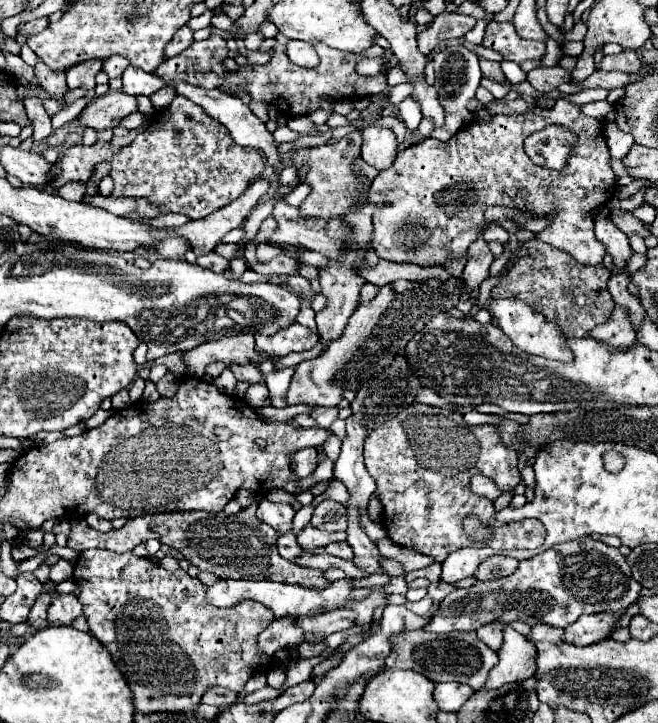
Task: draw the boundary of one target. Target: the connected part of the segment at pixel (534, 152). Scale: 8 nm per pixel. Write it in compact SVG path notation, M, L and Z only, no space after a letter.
M549 126L545 130L531 134L525 140L525 152L539 166L563 170L573 142L575 142L575 138L569 130L565 130L561 126Z

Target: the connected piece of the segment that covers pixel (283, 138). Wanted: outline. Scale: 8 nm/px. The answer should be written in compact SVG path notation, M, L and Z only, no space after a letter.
M279 126L277 130L275 130L275 140L277 140L277 144L281 144L281 142L295 142L295 140L299 140L303 134L297 134L297 132L293 132L293 130L289 130L287 126Z

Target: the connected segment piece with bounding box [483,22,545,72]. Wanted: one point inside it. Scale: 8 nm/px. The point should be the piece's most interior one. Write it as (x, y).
(500, 36)

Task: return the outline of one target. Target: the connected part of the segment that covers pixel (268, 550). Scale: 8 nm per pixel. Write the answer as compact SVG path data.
M257 498L249 508L229 516L221 514L205 514L205 512L169 512L169 514L143 514L137 518L129 518L121 530L111 530L107 534L97 532L87 526L85 520L73 520L71 532L67 536L67 546L75 552L83 552L89 548L107 548L113 552L129 552L137 544L143 544L151 538L157 538L161 544L167 544L179 550L193 566L199 570L213 572L217 578L233 578L233 580L271 580L293 586L305 586L313 590L321 590L329 586L329 580L323 570L301 568L277 554L275 542L279 533L271 526L261 522L255 516L261 498Z

